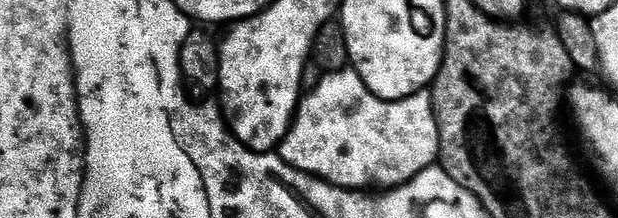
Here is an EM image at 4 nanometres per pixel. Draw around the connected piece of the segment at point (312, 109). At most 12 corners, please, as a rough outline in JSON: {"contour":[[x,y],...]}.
{"contour":[[349,64],[303,97],[277,152],[345,190],[435,165],[370,166],[366,90]]}

